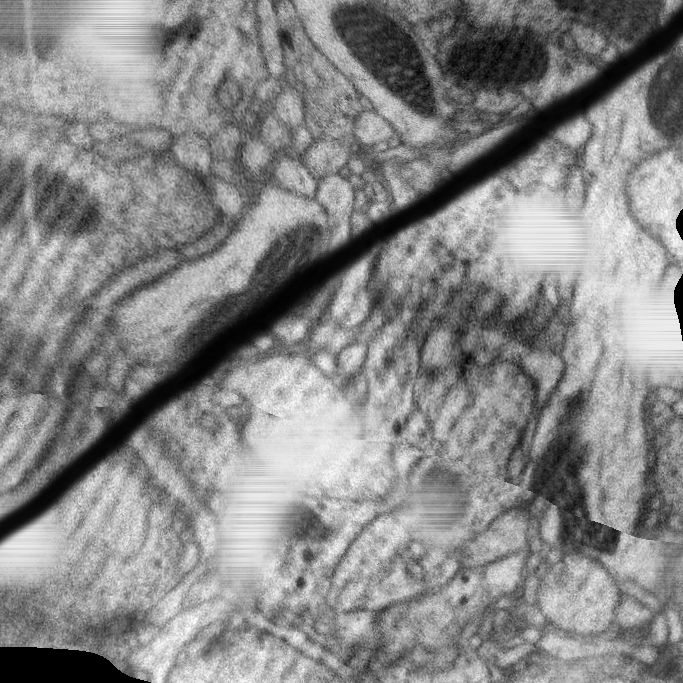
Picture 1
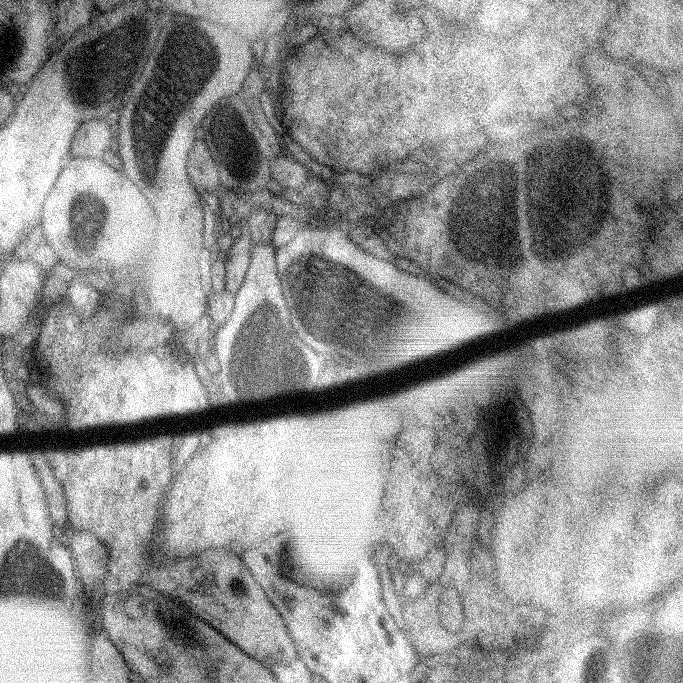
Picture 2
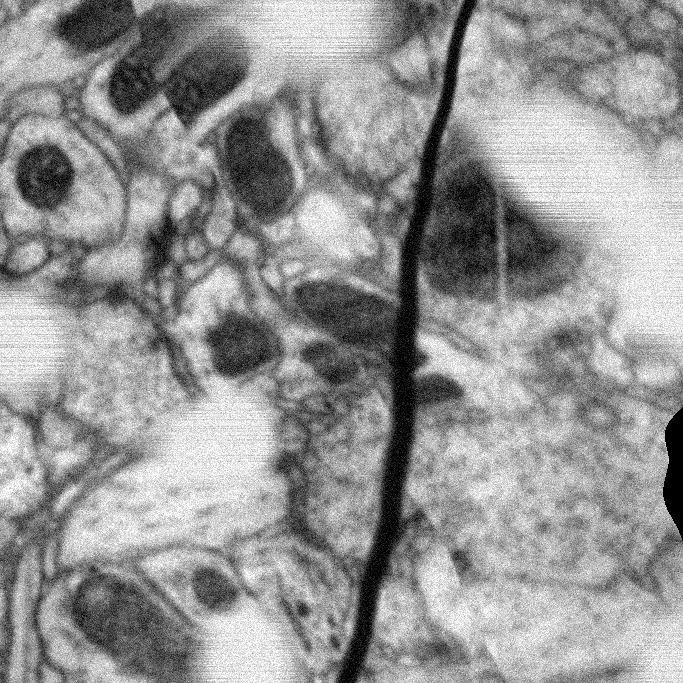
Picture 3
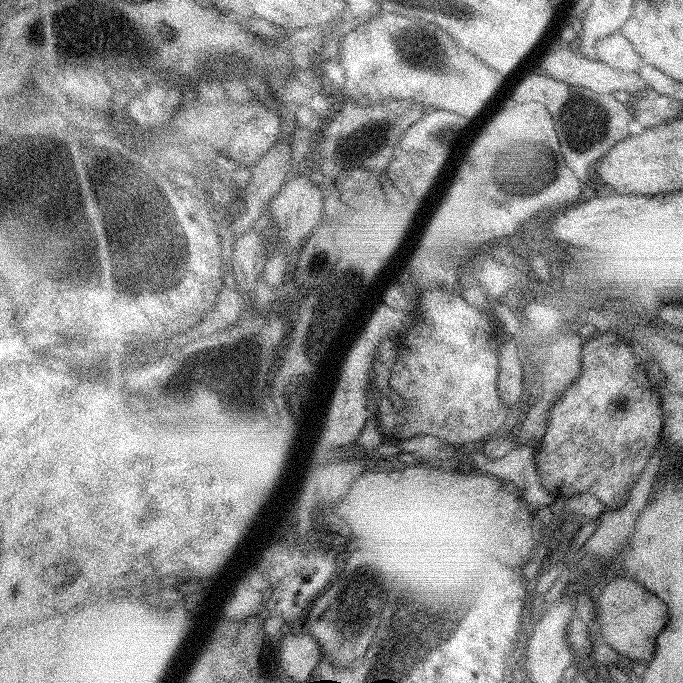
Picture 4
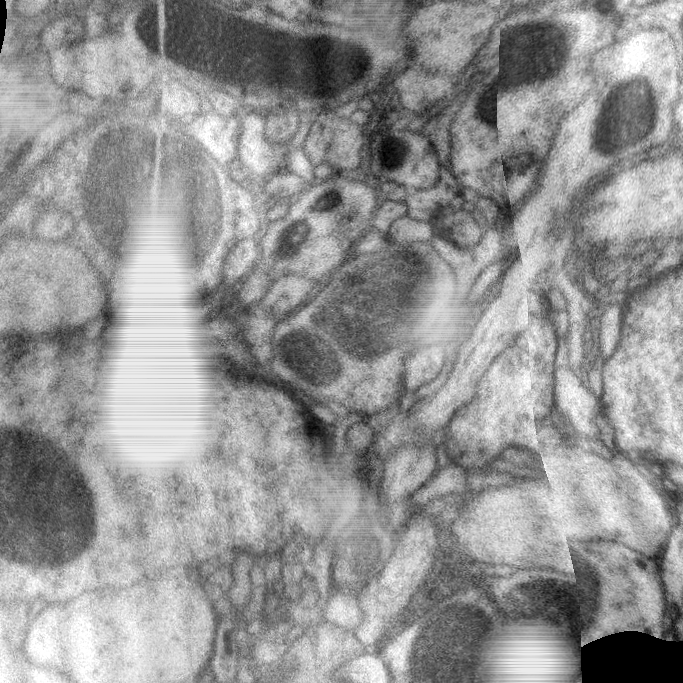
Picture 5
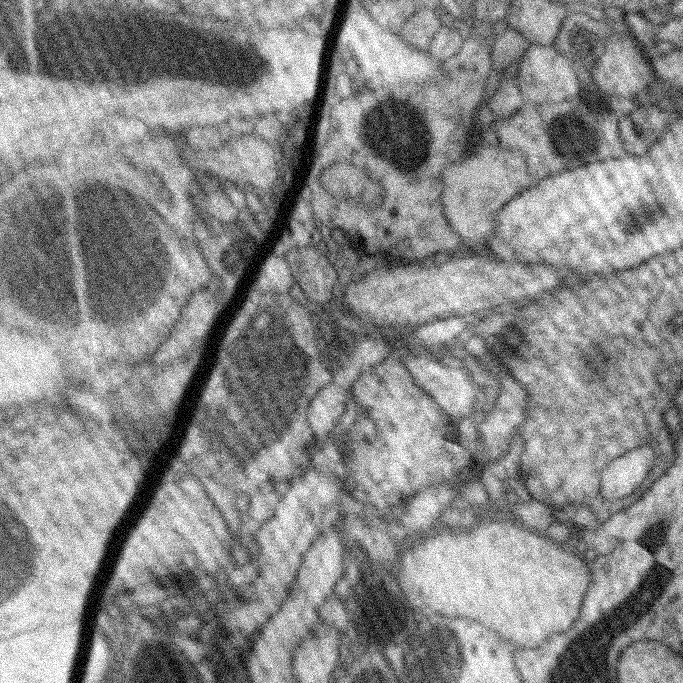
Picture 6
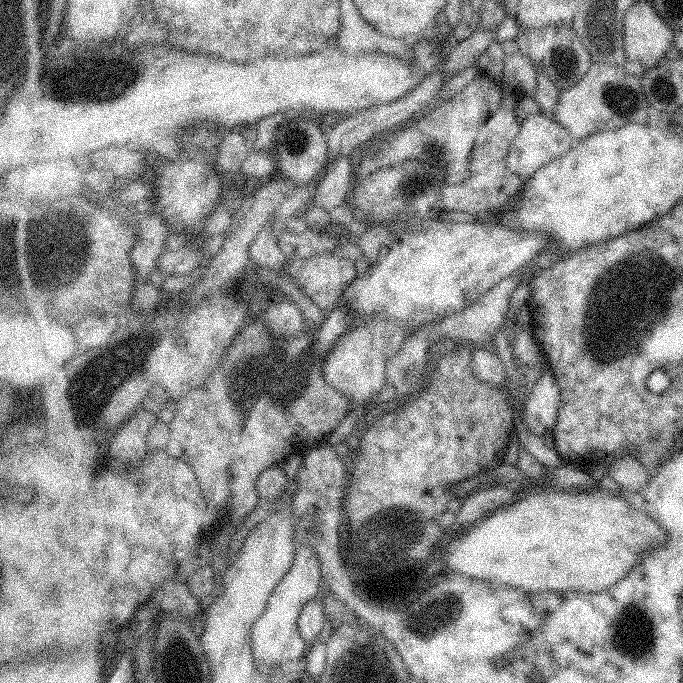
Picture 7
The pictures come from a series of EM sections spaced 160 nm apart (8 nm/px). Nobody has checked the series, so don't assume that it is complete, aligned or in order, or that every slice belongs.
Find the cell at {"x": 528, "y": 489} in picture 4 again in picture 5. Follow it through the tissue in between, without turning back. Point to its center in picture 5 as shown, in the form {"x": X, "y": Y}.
{"x": 573, "y": 400}

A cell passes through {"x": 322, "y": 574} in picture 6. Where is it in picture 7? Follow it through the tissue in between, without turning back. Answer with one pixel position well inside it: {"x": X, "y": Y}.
{"x": 277, "y": 638}

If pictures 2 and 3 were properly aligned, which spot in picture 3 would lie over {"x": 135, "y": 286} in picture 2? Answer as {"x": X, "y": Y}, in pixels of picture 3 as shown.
{"x": 94, "y": 229}

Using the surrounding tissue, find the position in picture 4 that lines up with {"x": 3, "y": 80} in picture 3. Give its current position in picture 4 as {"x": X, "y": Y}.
{"x": 551, "y": 64}

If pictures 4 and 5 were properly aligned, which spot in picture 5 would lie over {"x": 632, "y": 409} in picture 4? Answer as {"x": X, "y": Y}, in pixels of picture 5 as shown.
{"x": 675, "y": 388}

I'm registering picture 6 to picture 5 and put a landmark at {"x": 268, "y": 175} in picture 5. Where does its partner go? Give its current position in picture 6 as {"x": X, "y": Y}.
{"x": 185, "y": 183}

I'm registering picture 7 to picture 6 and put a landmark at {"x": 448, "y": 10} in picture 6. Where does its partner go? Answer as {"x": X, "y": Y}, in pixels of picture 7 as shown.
{"x": 469, "y": 28}

